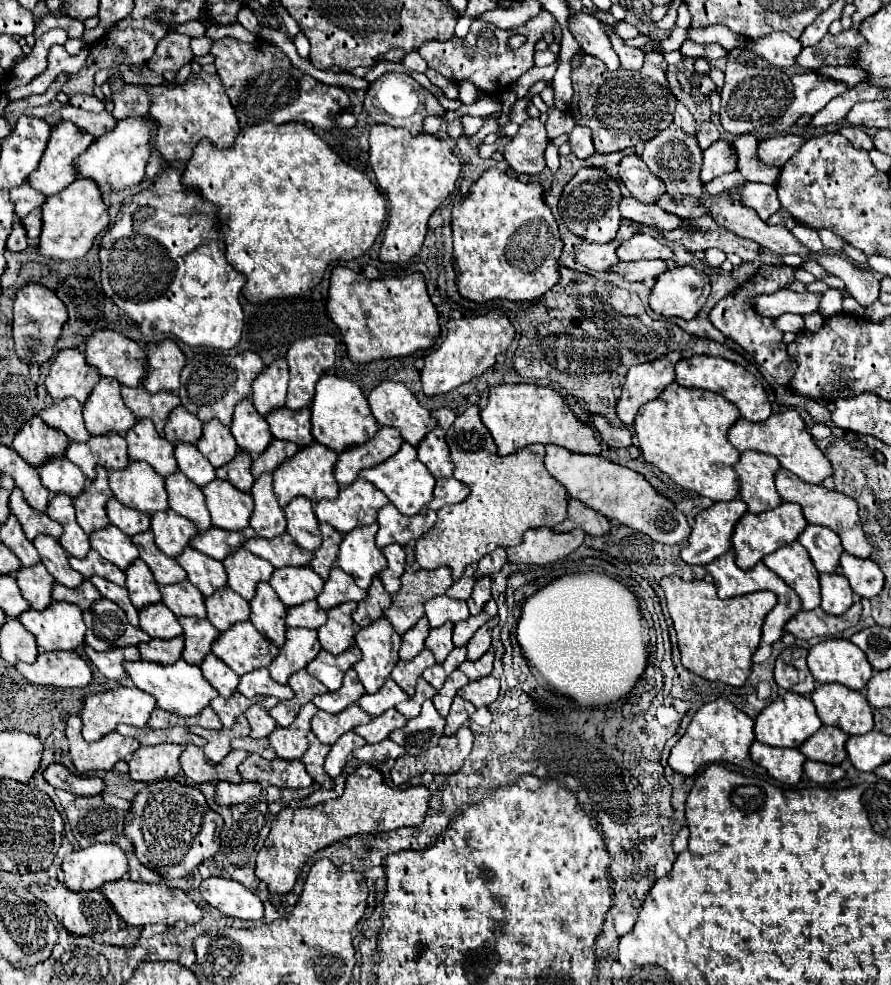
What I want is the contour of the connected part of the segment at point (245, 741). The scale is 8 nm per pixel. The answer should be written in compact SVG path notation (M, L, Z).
M240 737L240 739L232 741L232 749L244 749L244 751L248 751L248 753L258 753L258 755L262 755L262 757L264 757L264 759L268 759L268 761L276 759L276 753L274 753L274 749L270 747L268 739Z

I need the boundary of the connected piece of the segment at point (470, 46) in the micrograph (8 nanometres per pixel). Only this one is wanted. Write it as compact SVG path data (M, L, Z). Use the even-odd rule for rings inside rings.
M540 11L536 17L528 19L524 25L516 29L498 29L492 23L486 23L482 19L472 19L470 31L464 39L452 39L444 43L434 43L428 41L428 45L422 45L418 53L422 59L428 63L430 69L436 69L450 81L462 81L470 79L476 87L488 91L488 93L502 93L504 89L510 87L512 81L516 81L520 76L534 67L534 54L536 41L544 39L544 33L554 33L556 19L548 11ZM512 33L524 33L526 43L518 51L508 51L508 39Z

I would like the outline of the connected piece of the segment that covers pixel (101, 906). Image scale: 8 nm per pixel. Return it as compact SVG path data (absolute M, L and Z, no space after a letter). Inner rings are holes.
M32 885L30 891L42 899L52 913L58 917L58 921L74 935L92 935L98 943L106 943L106 945L118 945L118 947L132 947L136 945L138 937L140 937L140 929L128 925L124 919L120 919L112 905L104 899L104 895L100 891L70 891L66 885Z

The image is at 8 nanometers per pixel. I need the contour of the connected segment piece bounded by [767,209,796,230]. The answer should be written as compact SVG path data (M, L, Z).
M782 209L772 215L772 217L767 220L767 223L770 223L770 225L783 224L789 230L796 226L796 220L794 217Z

